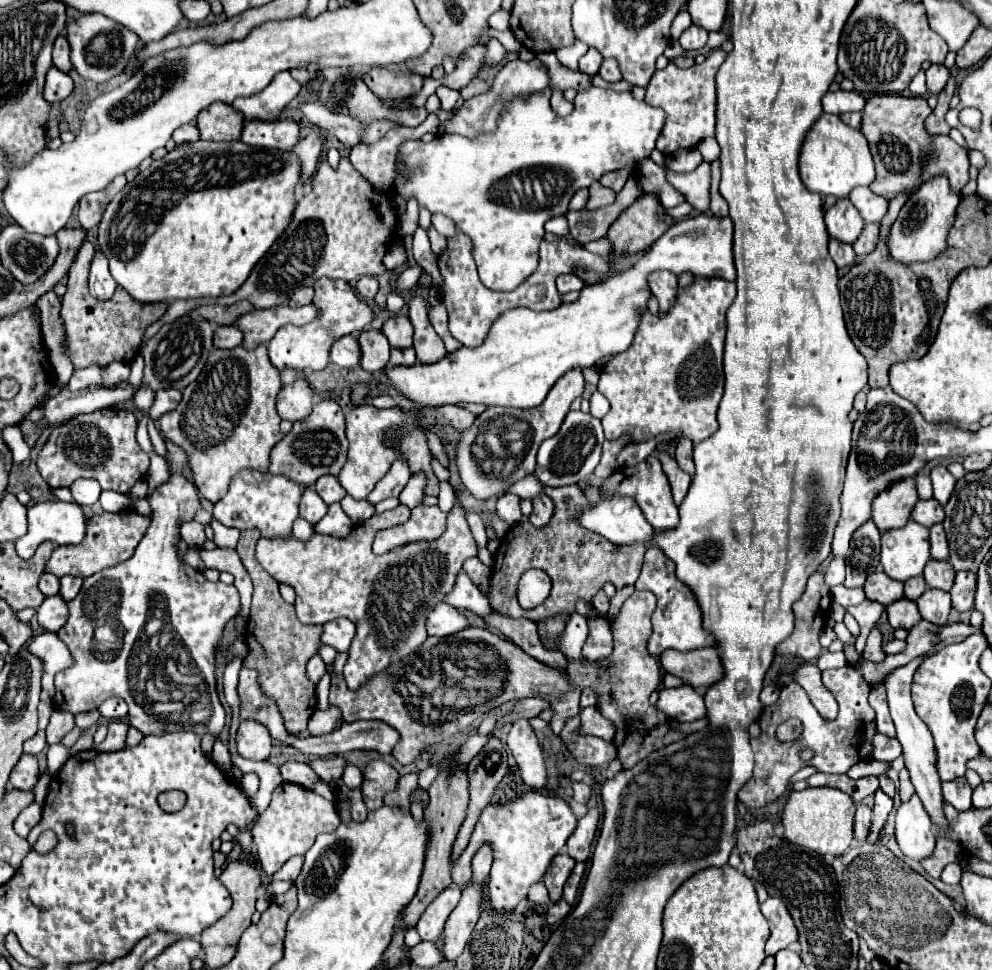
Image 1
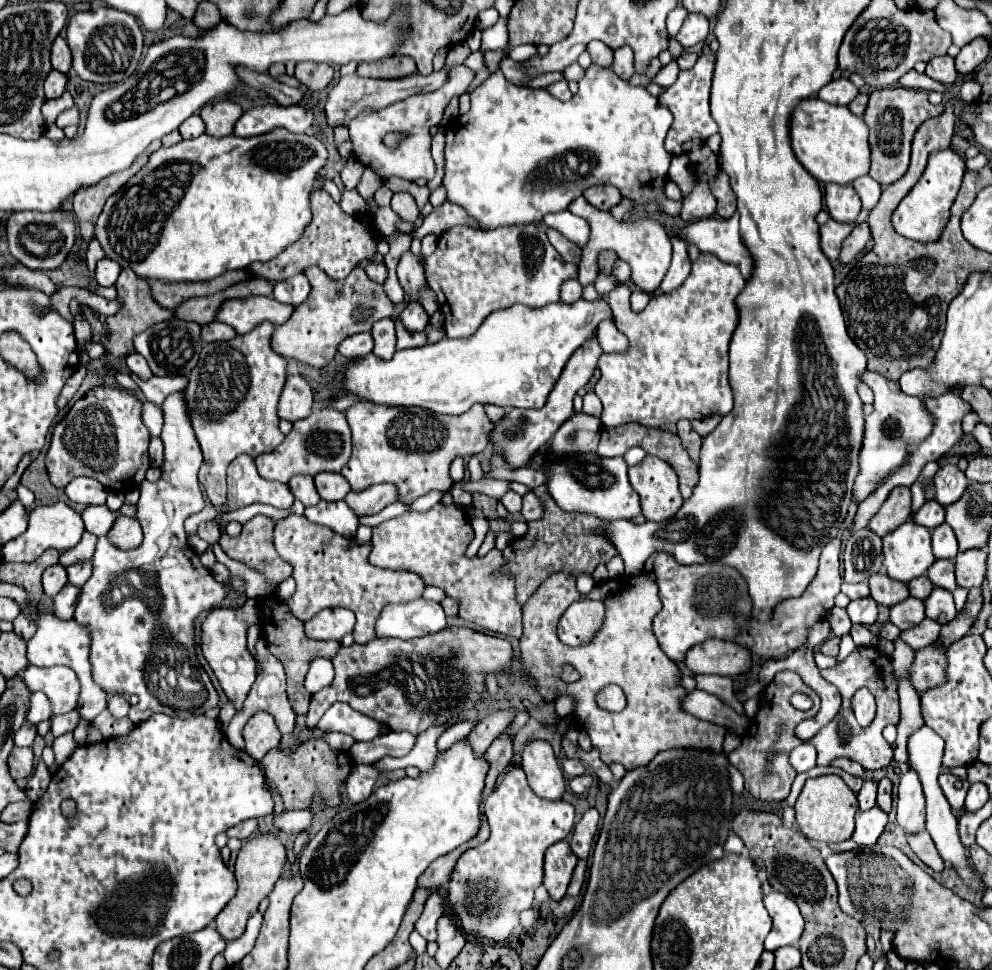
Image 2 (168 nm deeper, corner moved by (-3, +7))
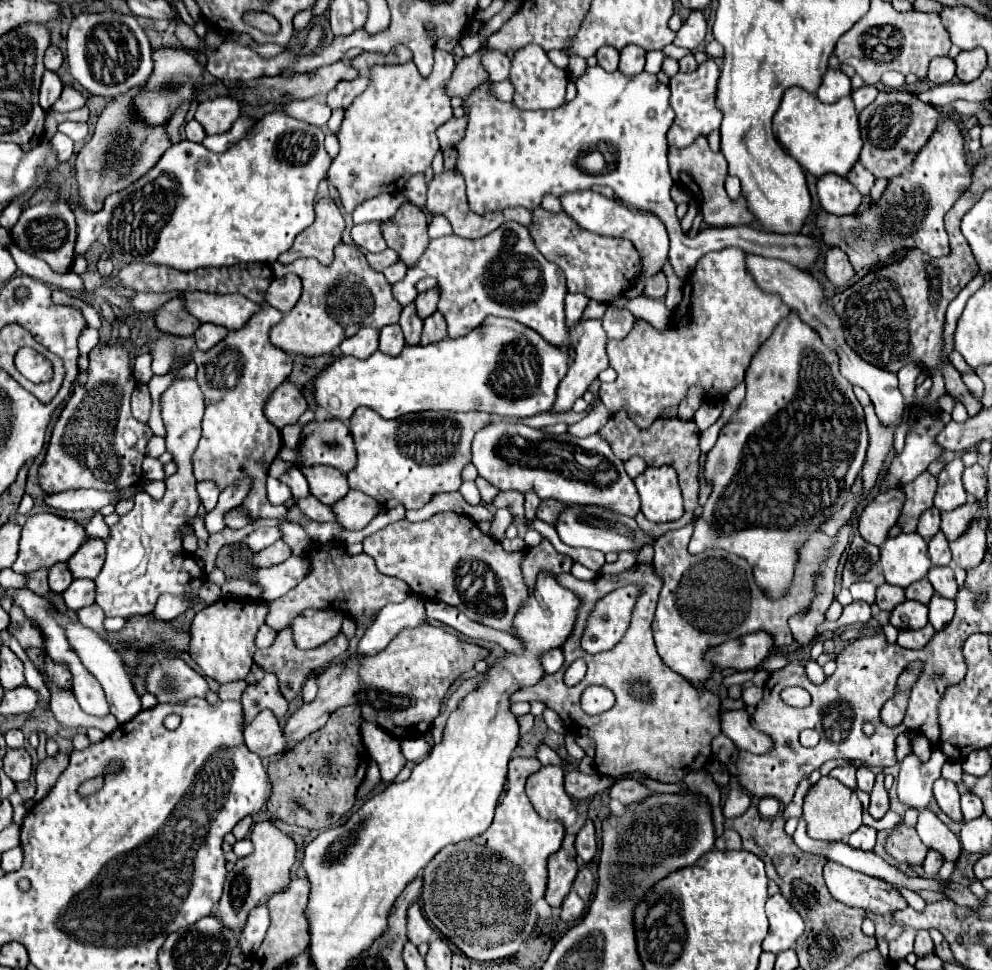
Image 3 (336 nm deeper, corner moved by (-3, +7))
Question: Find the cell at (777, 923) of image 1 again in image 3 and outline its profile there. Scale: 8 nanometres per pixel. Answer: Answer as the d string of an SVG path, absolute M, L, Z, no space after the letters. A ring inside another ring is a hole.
M781 896L767 898L767 918L769 918L769 936L763 940L763 950L779 954L795 946L797 938L805 930L805 920L795 912L795 908Z

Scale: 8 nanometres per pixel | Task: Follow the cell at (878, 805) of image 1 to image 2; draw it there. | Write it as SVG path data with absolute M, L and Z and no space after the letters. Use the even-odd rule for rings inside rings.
M877 806L867 812L859 812L853 840L861 846L873 846L879 840L885 824L887 824L887 814L881 812Z

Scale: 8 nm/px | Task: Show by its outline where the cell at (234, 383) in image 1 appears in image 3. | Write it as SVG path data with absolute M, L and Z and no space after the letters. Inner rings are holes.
M271 306L257 312L241 330L233 330L213 348L201 352L193 352L193 360L197 364L197 384L205 396L205 416L203 416L203 434L199 440L199 448L193 454L195 478L213 480L219 490L225 490L233 480L241 480L241 476L253 476L253 490L245 496L245 504L241 508L249 514L249 518L277 518L285 520L287 508L273 506L265 496L265 478L271 460L279 454L283 442L279 436L279 428L273 426L265 414L265 402L273 394L273 390L285 382L291 374L293 360L287 352L281 352L269 342L269 330L283 318L283 314Z

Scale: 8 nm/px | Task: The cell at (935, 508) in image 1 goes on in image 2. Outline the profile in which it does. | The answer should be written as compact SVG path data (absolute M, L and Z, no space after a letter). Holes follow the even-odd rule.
M929 500L921 506L921 510L915 514L915 522L933 530L945 522L945 508L937 504L935 500Z

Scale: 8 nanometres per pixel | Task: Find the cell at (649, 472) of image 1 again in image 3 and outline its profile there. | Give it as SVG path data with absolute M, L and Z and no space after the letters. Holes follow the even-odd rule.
M647 466L643 474L635 478L637 492L641 496L641 512L645 514L647 520L651 522L673 522L683 516L683 500L681 500L681 490L677 484L677 474L669 466Z

